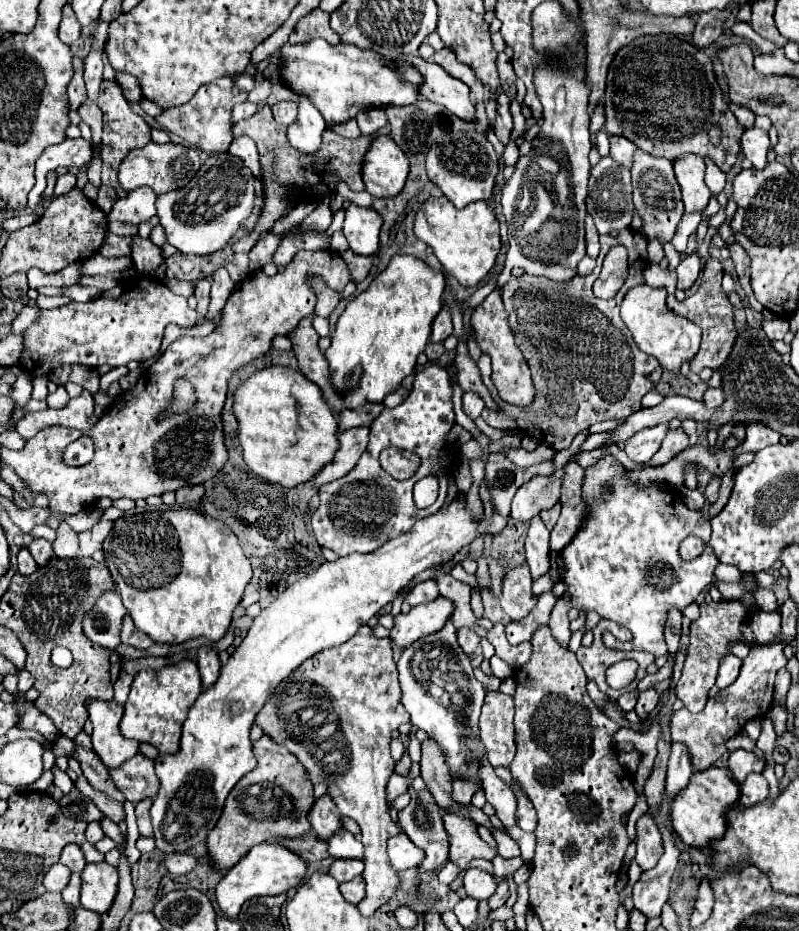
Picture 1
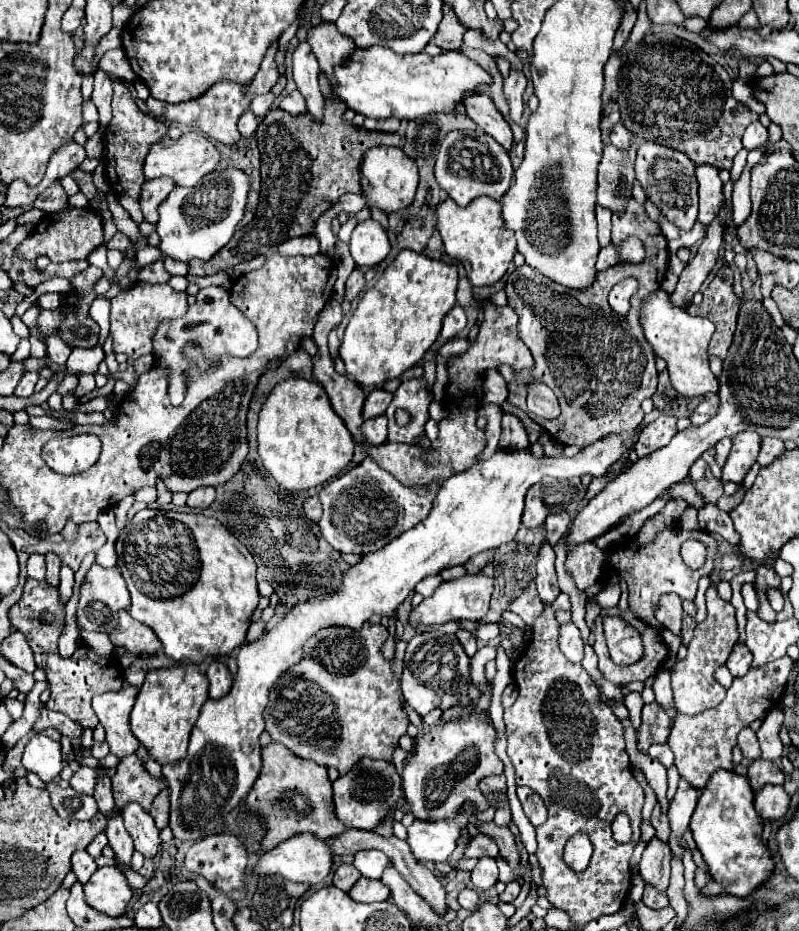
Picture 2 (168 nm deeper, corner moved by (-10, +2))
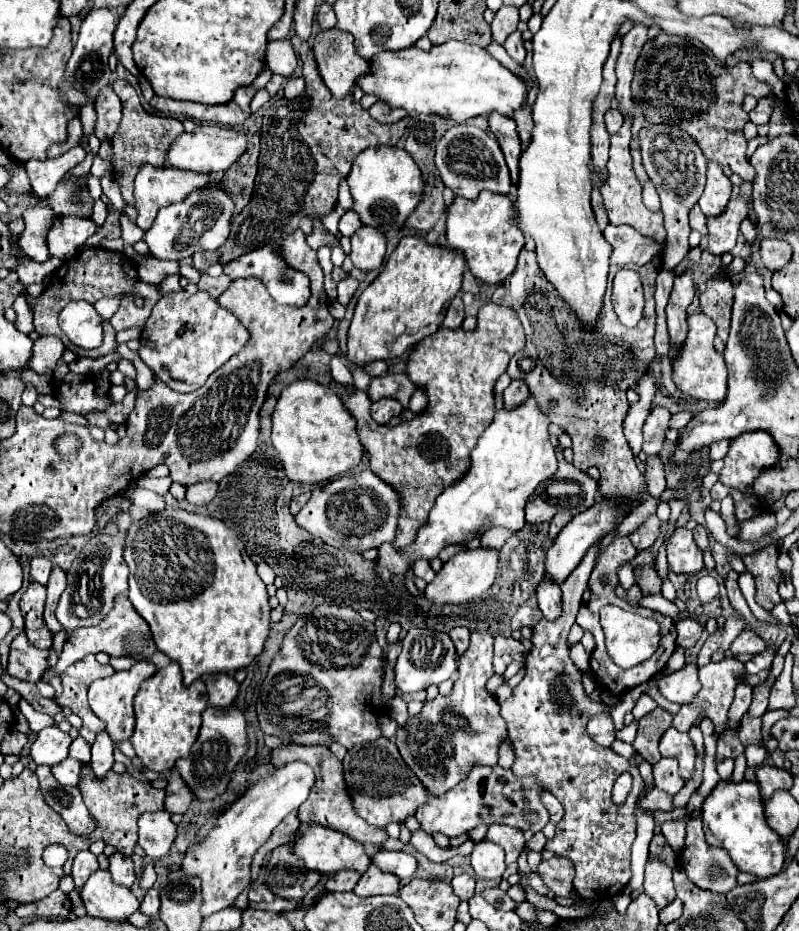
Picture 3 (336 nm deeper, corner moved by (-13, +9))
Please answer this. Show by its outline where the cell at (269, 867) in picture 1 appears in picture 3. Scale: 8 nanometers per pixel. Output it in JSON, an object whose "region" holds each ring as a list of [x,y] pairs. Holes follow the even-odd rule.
{"region":[[[312,826],[304,832],[302,838],[298,838],[292,844],[292,852],[296,856],[300,856],[306,866],[310,870],[318,870],[320,874],[328,874],[328,872],[340,872],[340,870],[356,870],[358,874],[364,874],[370,866],[370,856],[366,854],[364,846],[356,840],[352,840],[350,836],[330,830],[326,826]]]}

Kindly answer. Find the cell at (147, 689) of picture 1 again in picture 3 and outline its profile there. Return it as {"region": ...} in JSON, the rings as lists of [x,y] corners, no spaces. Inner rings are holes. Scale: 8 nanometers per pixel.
{"region":[[[170,662],[166,668],[148,678],[134,696],[136,726],[130,738],[130,744],[134,746],[134,752],[142,760],[142,764],[152,772],[162,774],[172,770],[176,760],[188,758],[188,752],[198,738],[202,712],[206,710],[206,706],[208,694],[204,682],[196,680],[190,686],[184,686],[180,666],[176,666],[176,662]]]}

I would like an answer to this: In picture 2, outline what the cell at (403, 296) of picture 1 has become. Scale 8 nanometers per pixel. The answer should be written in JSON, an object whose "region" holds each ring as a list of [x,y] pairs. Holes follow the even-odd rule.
{"region":[[[401,251],[381,279],[359,301],[339,347],[345,373],[365,389],[381,389],[387,381],[415,367],[435,343],[441,321],[455,305],[457,267],[423,253]]]}

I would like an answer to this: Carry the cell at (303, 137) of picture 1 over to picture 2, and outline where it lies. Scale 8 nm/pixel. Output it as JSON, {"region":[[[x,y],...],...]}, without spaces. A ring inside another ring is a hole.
{"region":[[[301,41],[293,51],[293,79],[307,101],[307,111],[315,121],[321,121],[325,113],[325,95],[319,87],[319,73],[321,69],[317,57],[313,55],[307,41]]]}

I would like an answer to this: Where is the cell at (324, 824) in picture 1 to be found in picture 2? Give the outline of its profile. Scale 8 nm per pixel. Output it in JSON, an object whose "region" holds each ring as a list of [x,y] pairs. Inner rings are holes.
{"region":[[[363,759],[345,777],[339,777],[333,783],[335,815],[345,827],[375,829],[391,807],[401,807],[399,805],[401,793],[403,793],[401,791],[401,775],[397,773],[395,765],[391,765],[387,761]]]}

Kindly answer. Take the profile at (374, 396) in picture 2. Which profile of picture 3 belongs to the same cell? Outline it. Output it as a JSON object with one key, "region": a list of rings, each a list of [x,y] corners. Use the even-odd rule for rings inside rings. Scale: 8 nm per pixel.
{"region":[[[386,374],[376,376],[370,382],[368,396],[376,402],[376,398],[396,398],[400,400],[403,411],[408,410],[408,400],[414,394],[412,382],[406,378],[406,374]]]}

